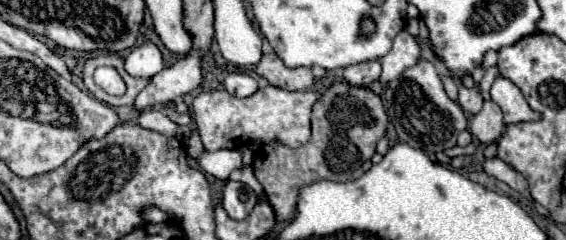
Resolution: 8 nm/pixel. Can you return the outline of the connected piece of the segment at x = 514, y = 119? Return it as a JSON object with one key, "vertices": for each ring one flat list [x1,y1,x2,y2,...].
{"vertices":[[496,78,492,88,490,88,492,102,500,106,504,112,504,122,506,124,518,124,518,122,528,122,534,120,534,110,528,106,524,100,520,88,512,84,508,78]]}

